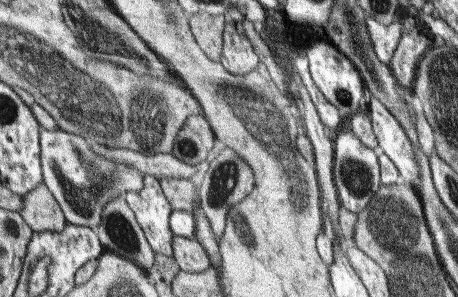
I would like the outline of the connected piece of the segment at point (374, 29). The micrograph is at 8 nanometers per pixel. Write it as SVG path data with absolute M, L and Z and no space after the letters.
M413 16L404 17L394 24L385 25L374 18L367 17L368 36L371 37L372 48L384 63L390 63L405 27L419 24L419 19Z

